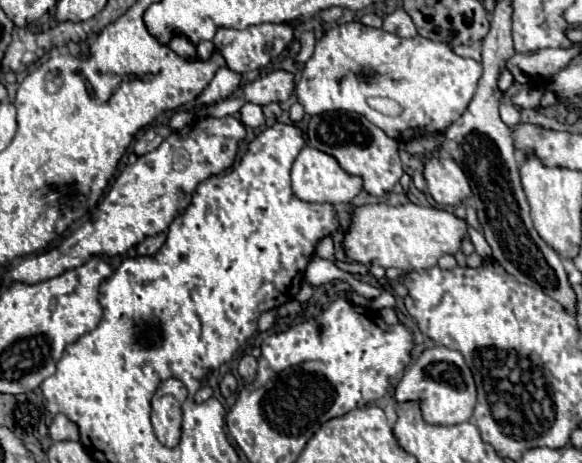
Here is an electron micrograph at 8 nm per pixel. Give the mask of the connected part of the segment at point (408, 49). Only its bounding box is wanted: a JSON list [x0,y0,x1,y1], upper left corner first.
[296,21,482,141]

